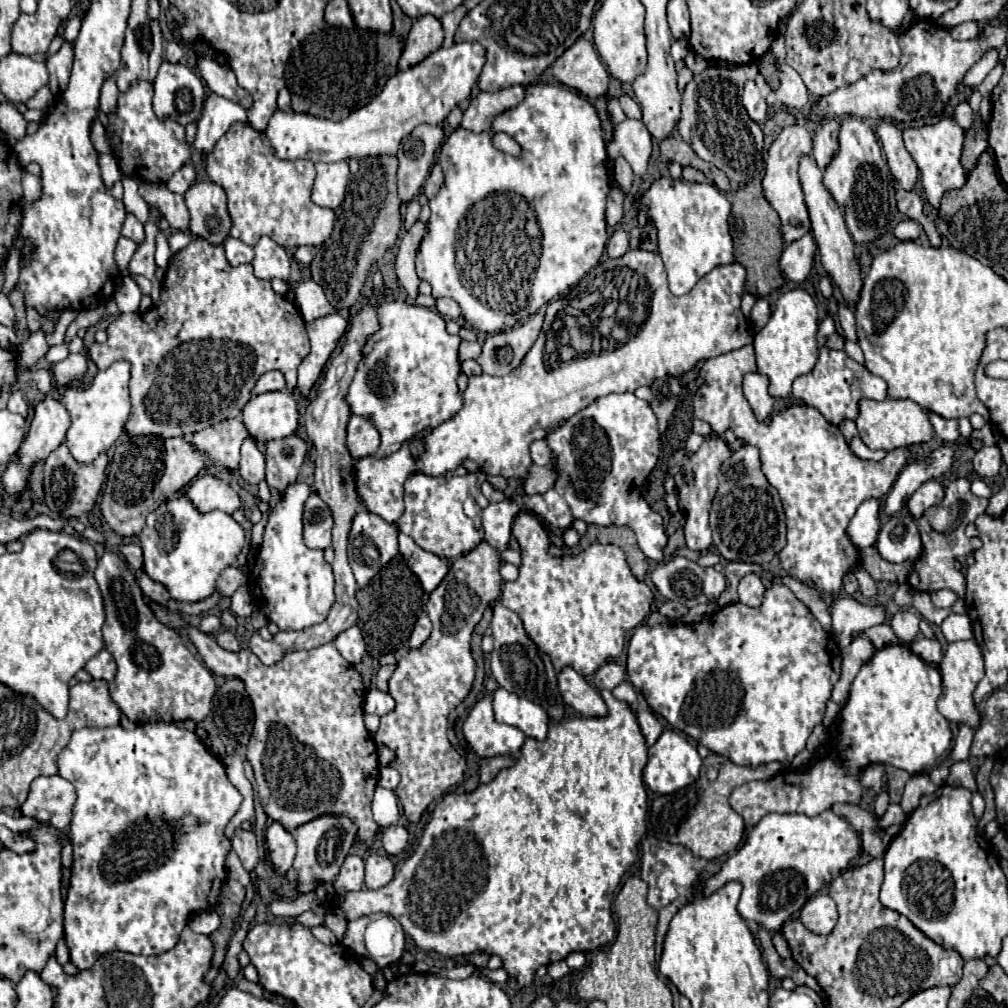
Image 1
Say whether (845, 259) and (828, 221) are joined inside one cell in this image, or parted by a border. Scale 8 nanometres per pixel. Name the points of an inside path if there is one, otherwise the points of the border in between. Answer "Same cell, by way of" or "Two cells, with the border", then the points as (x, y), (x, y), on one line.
Same cell, by way of (837, 238)

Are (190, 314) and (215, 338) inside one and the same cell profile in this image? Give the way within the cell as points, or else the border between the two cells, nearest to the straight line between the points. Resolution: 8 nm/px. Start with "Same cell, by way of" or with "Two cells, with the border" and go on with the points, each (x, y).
Same cell, by way of (215, 334)

